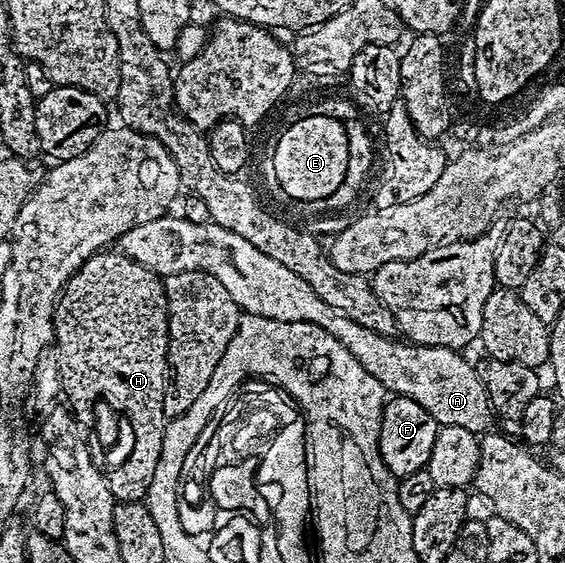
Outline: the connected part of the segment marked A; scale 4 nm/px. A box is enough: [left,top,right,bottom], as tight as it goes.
[112,216,494,436]

